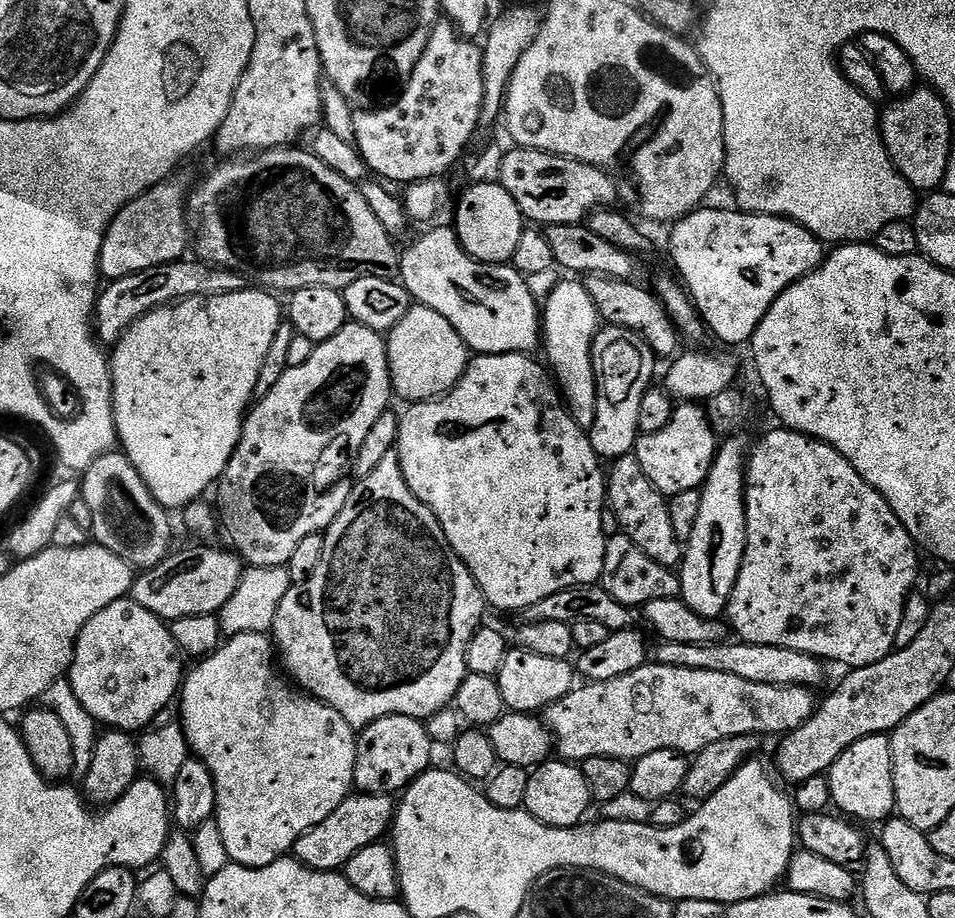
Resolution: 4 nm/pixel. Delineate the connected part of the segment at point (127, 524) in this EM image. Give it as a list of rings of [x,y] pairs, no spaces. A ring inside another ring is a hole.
[[[113,450],[107,452],[105,456],[96,459],[89,468],[85,468],[82,473],[82,504],[88,507],[88,512],[92,515],[92,520],[96,523],[94,536],[95,543],[102,545],[110,554],[118,554],[126,563],[132,565],[136,570],[151,570],[157,568],[170,554],[172,544],[172,524],[168,521],[169,513],[150,494],[146,482],[134,470],[134,466],[123,451]]]

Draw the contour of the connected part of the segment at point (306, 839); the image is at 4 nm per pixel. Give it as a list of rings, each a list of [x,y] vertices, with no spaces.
[[[353,794],[347,796],[330,814],[330,818],[322,818],[318,826],[304,832],[298,838],[294,849],[295,859],[301,860],[307,868],[319,872],[340,872],[347,869],[348,860],[358,850],[383,841],[389,835],[392,818],[396,815],[397,801],[392,796],[378,794]]]

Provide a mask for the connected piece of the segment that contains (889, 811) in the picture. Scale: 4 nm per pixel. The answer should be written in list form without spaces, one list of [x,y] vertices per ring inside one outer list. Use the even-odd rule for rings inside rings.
[[[887,735],[867,736],[854,742],[854,746],[850,746],[850,750],[846,750],[846,754],[842,754],[838,762],[834,762],[827,777],[832,791],[832,804],[840,807],[839,811],[845,817],[856,822],[861,822],[860,820],[884,822],[896,812],[892,741]]]

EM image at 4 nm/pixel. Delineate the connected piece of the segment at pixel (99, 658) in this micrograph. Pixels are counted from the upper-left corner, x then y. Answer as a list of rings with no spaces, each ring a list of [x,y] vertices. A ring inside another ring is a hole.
[[[125,598],[110,602],[106,610],[98,610],[82,626],[66,679],[97,725],[136,734],[147,729],[151,720],[177,699],[186,675],[184,663],[171,627],[150,610],[138,606],[136,600]]]

